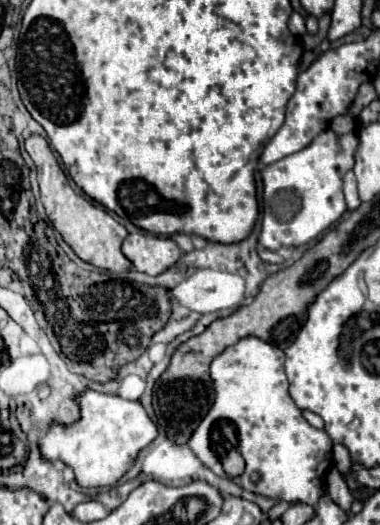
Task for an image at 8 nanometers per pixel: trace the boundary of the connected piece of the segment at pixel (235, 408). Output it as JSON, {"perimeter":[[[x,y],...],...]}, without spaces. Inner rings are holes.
{"perimeter":[[[244,337],[236,345],[228,347],[210,365],[210,377],[214,381],[216,399],[194,435],[188,439],[188,447],[196,457],[210,467],[216,475],[228,477],[214,451],[206,441],[212,441],[212,429],[220,421],[228,421],[238,433],[238,451],[246,461],[246,469],[232,481],[244,491],[270,497],[286,503],[316,505],[324,493],[326,471],[332,465],[332,439],[326,431],[314,429],[296,407],[288,393],[288,379],[284,371],[284,351],[258,337]]]}

